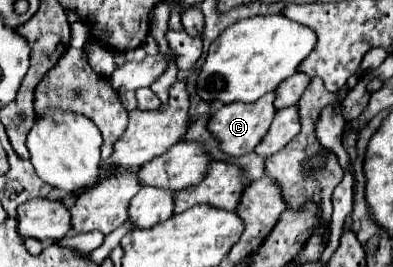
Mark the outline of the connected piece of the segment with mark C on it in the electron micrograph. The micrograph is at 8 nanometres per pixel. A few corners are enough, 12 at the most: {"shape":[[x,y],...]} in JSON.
{"shape":[[275,93],[217,109],[207,131],[229,157],[267,133]]}

